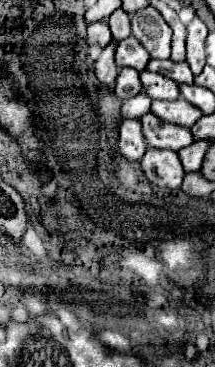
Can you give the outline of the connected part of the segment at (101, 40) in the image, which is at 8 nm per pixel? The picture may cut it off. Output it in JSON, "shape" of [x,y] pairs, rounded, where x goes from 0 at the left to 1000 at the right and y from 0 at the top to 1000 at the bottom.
{"shape":[[[456,57],[456,63],[419,63],[409,68],[409,123],[465,123],[474,134],[493,128],[493,117],[521,112],[512,79],[493,74],[493,57]]]}

